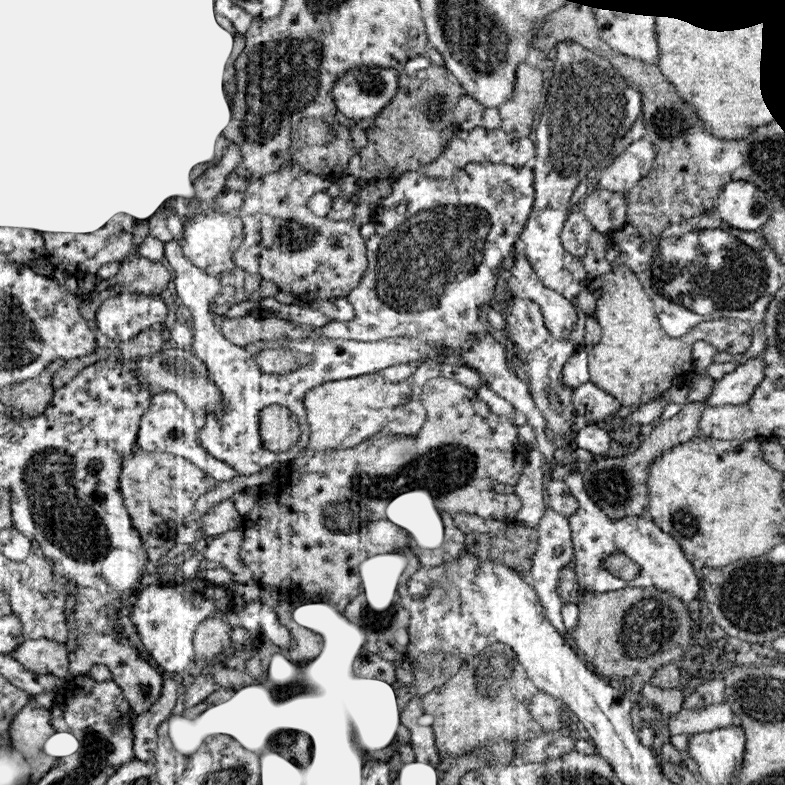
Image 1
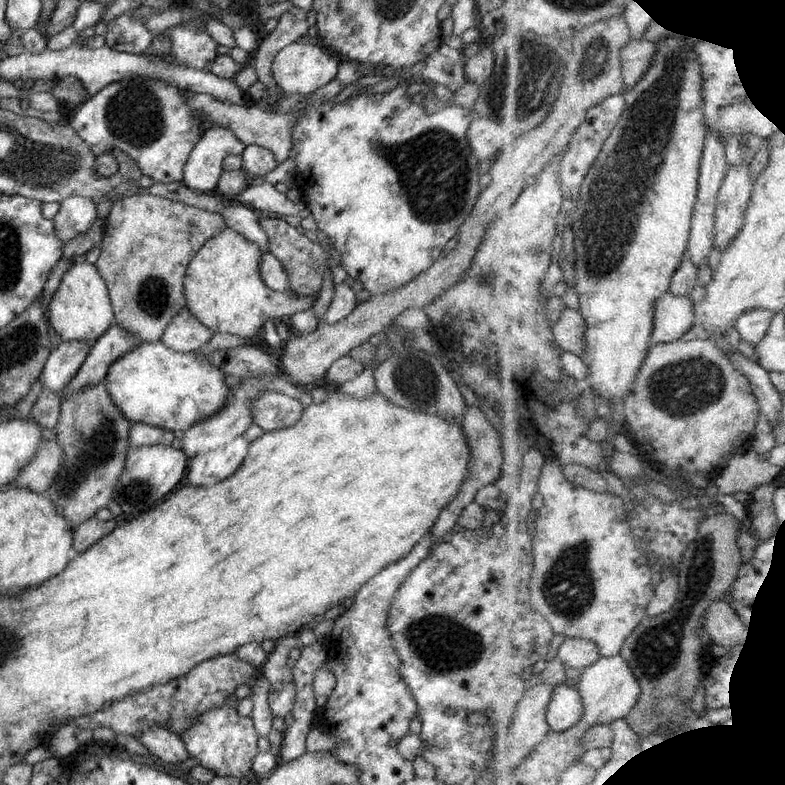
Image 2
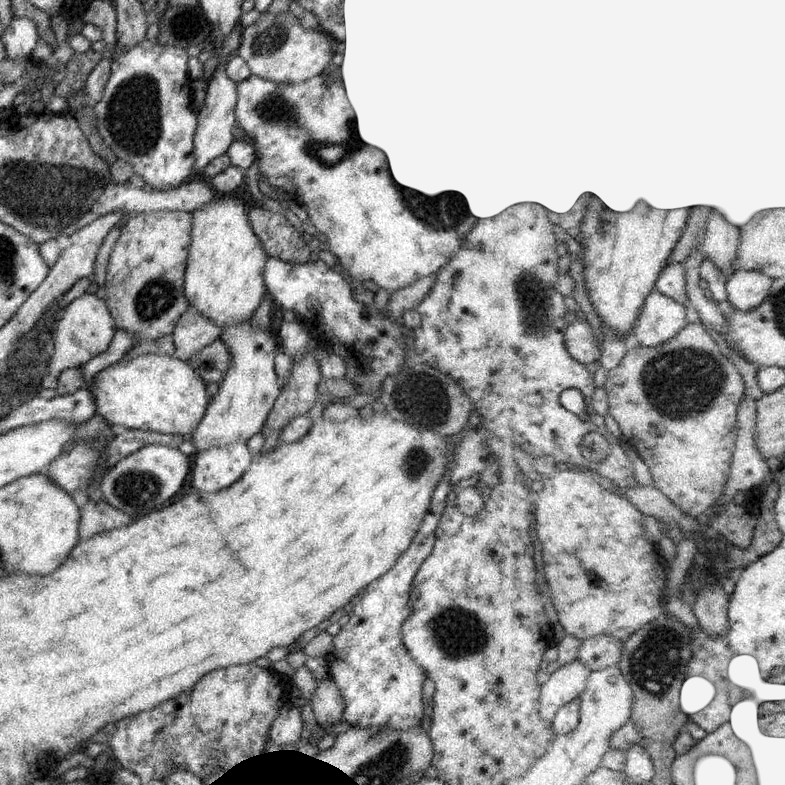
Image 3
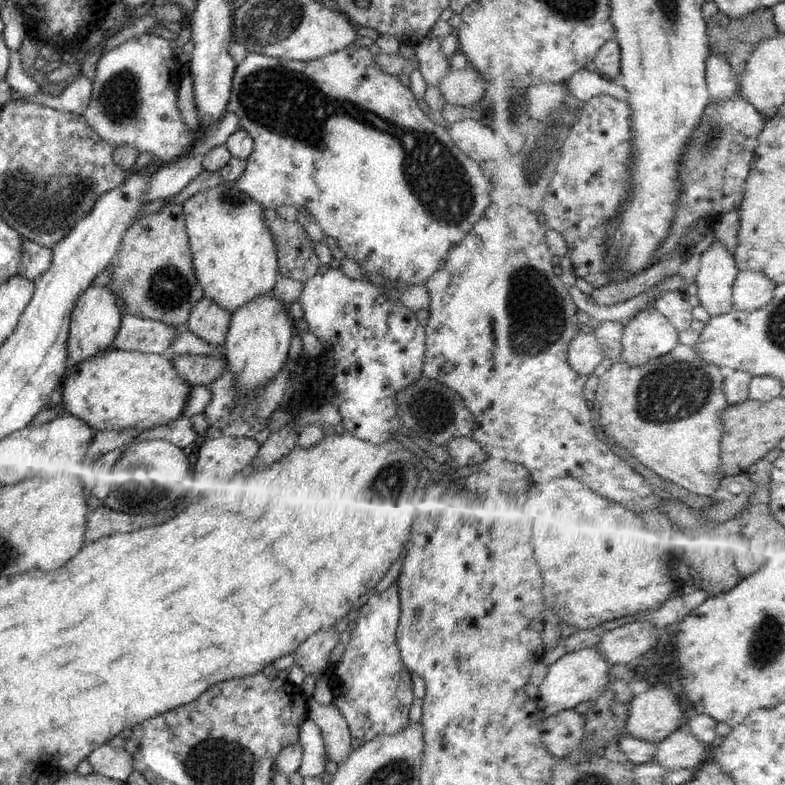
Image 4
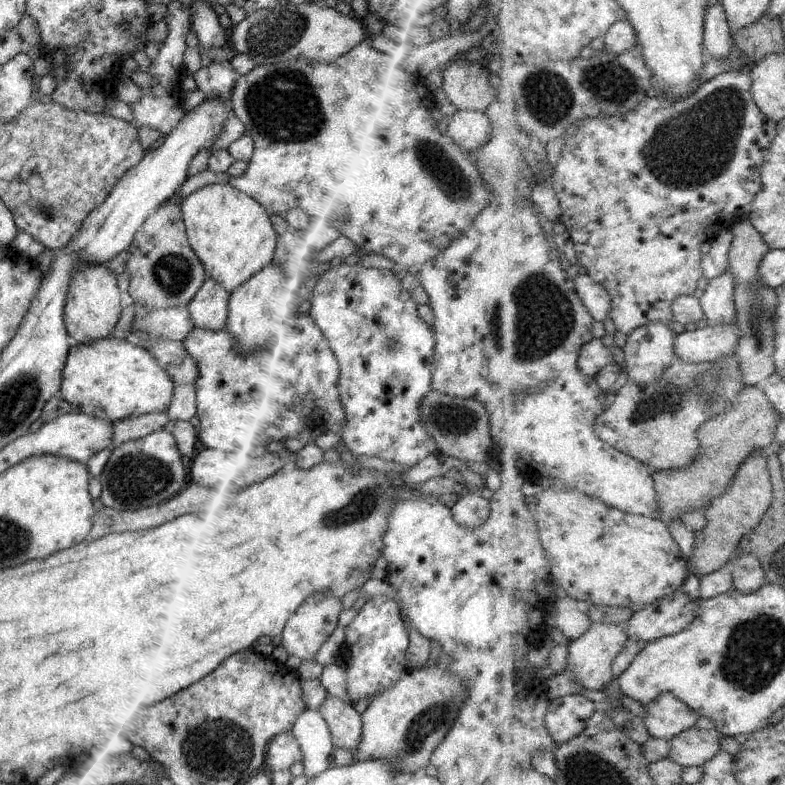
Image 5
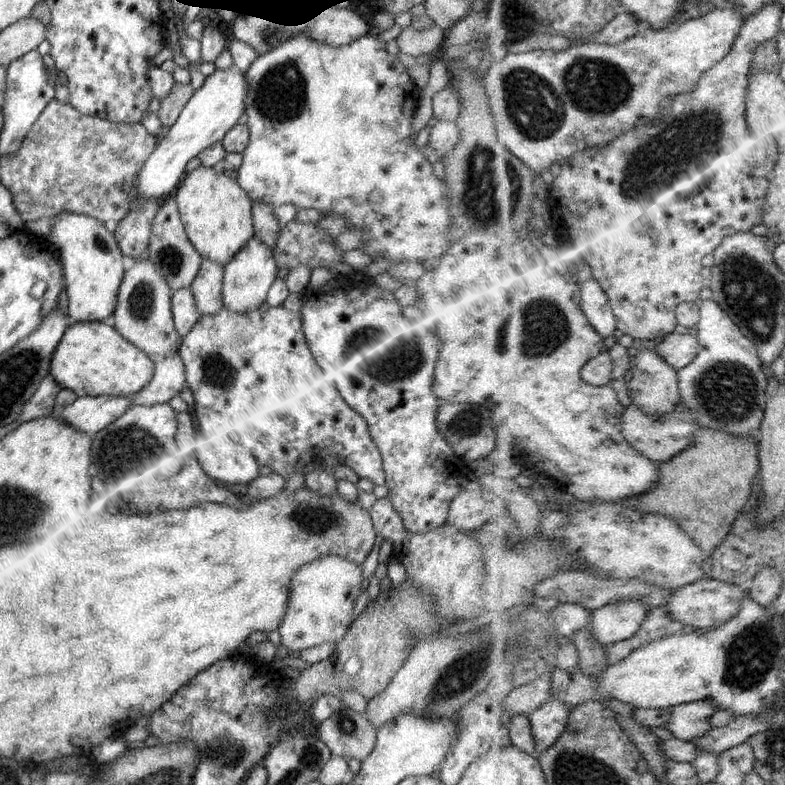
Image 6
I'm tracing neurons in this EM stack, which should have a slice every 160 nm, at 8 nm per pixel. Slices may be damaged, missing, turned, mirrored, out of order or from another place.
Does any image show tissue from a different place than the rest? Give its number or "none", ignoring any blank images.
1

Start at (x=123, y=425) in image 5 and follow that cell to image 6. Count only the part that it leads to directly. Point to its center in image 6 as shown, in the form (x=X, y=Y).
(x=169, y=376)

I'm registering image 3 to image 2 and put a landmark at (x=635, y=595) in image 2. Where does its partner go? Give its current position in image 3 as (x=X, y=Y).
(x=637, y=597)

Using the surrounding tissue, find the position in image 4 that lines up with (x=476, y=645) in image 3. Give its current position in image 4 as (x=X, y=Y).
(x=463, y=666)

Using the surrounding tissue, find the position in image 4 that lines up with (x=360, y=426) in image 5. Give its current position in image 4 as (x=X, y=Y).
(x=362, y=422)

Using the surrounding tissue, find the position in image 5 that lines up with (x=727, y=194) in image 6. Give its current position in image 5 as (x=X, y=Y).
(x=732, y=194)

